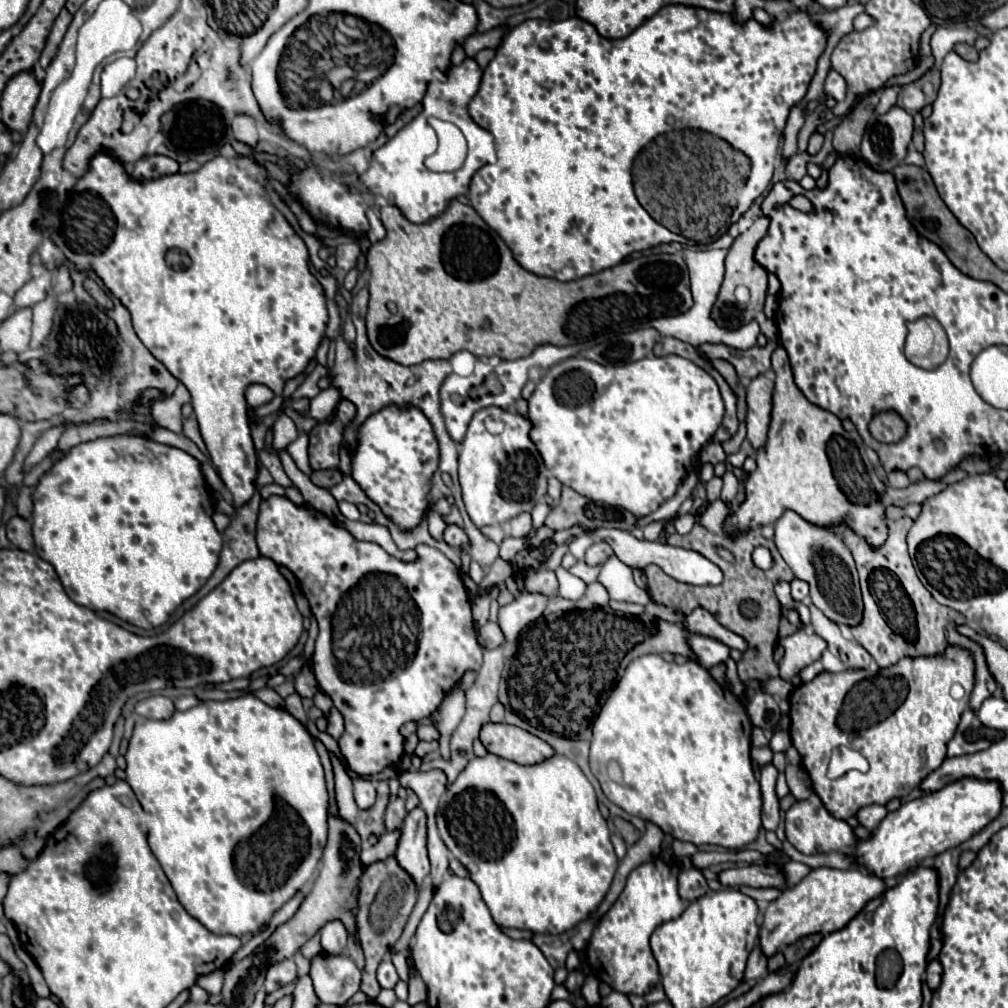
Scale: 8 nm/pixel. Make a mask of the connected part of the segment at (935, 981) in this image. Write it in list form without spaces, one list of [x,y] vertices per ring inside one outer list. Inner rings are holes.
[[[932,960],[926,968],[926,984],[930,986],[930,990],[936,990],[942,982],[942,964],[938,960]]]

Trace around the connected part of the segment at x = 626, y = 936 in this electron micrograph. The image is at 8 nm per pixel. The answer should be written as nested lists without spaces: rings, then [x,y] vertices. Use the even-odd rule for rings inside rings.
[[[660,856],[652,862],[640,864],[628,874],[622,894],[594,928],[586,950],[590,972],[598,980],[622,994],[638,996],[648,994],[658,984],[660,972],[650,950],[650,936],[662,922],[678,918],[688,906],[688,902],[678,894],[678,874],[680,864],[674,860],[666,862]]]

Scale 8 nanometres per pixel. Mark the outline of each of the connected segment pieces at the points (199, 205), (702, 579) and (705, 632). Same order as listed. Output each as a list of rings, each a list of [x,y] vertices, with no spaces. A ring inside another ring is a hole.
[[[98,150],[94,154],[94,158],[90,160],[88,172],[76,180],[74,188],[79,193],[84,192],[84,190],[92,190],[92,192],[100,194],[108,202],[108,206],[112,206],[112,214],[116,214],[116,238],[112,238],[112,246],[108,246],[108,250],[100,252],[98,256],[94,256],[94,254],[66,254],[66,250],[62,250],[64,256],[74,264],[76,270],[80,270],[80,272],[94,270],[102,278],[104,286],[132,314],[132,324],[134,324],[134,330],[136,330],[138,338],[142,340],[142,344],[152,352],[152,356],[156,360],[160,360],[170,370],[172,376],[176,376],[190,390],[192,406],[194,406],[194,412],[196,412],[196,418],[198,418],[200,432],[202,432],[202,438],[206,442],[208,454],[212,458],[212,464],[216,466],[220,478],[224,480],[228,492],[234,498],[234,504],[238,504],[238,506],[246,504],[252,498],[254,488],[256,488],[256,466],[258,466],[256,450],[254,450],[252,436],[250,436],[250,424],[248,424],[248,416],[246,416],[244,390],[246,390],[248,384],[258,382],[258,384],[268,386],[274,394],[280,396],[282,390],[284,390],[284,384],[286,384],[286,370],[288,372],[292,370],[292,378],[294,378],[308,366],[310,358],[314,358],[314,354],[316,354],[316,348],[318,348],[318,344],[320,344],[320,340],[324,336],[326,322],[328,322],[324,290],[318,284],[318,280],[310,274],[310,268],[308,268],[308,248],[306,248],[304,240],[296,234],[296,230],[288,224],[288,220],[268,202],[266,190],[264,190],[264,184],[260,182],[260,178],[266,180],[268,172],[266,172],[264,164],[256,162],[252,156],[238,156],[238,158],[216,156],[214,160],[206,162],[196,172],[188,172],[188,174],[178,172],[178,174],[166,174],[166,176],[152,178],[152,180],[136,180],[136,178],[130,178],[130,174],[126,172],[124,162],[114,158],[108,150]],[[170,248],[184,250],[190,256],[192,264],[186,270],[174,270],[174,274],[172,274],[172,268],[168,268],[168,264],[166,264],[166,252]]]
[[[604,528],[604,530],[598,530],[596,534],[600,540],[608,542],[614,548],[614,554],[630,568],[644,568],[648,564],[656,564],[674,580],[686,582],[686,584],[698,584],[698,586],[716,586],[724,578],[722,570],[714,562],[710,562],[708,558],[704,558],[702,554],[698,554],[694,550],[684,550],[684,548],[676,548],[676,546],[668,546],[668,544],[660,544],[660,542],[636,540],[632,534],[628,534],[624,530],[606,530]]]
[[[696,608],[690,616],[686,616],[684,622],[682,622],[682,626],[690,634],[700,634],[700,636],[716,638],[722,644],[726,644],[730,648],[736,648],[740,652],[746,650],[746,642],[738,634],[734,634],[734,632],[726,630],[722,624],[718,624],[716,618],[710,612],[706,612],[704,608]]]

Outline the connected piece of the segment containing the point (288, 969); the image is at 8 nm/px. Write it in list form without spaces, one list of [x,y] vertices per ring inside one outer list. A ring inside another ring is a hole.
[[[292,958],[288,960],[282,960],[282,962],[276,962],[268,968],[268,974],[266,974],[266,982],[264,982],[264,988],[266,992],[274,992],[286,984],[290,984],[292,980],[296,980],[296,964]]]

